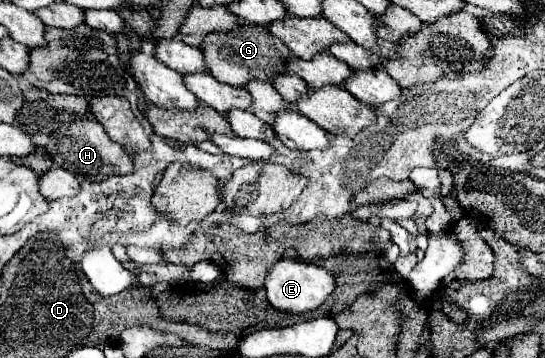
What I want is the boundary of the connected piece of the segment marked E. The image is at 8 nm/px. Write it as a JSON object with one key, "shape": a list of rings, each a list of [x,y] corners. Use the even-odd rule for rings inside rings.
{"shape":[[[283,257],[269,269],[265,277],[265,289],[267,289],[267,299],[273,307],[289,313],[305,313],[317,309],[331,295],[331,291],[335,289],[335,279],[327,269],[315,263]]]}

